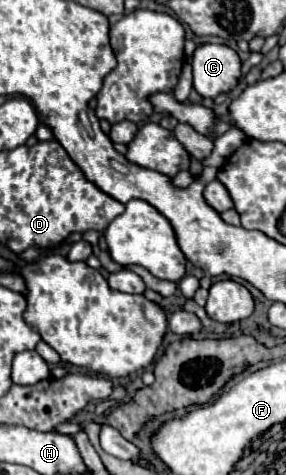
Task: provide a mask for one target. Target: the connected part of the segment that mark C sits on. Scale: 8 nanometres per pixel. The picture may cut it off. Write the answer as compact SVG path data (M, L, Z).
M203 45L193 53L193 87L201 97L217 97L237 87L241 59L227 45Z

